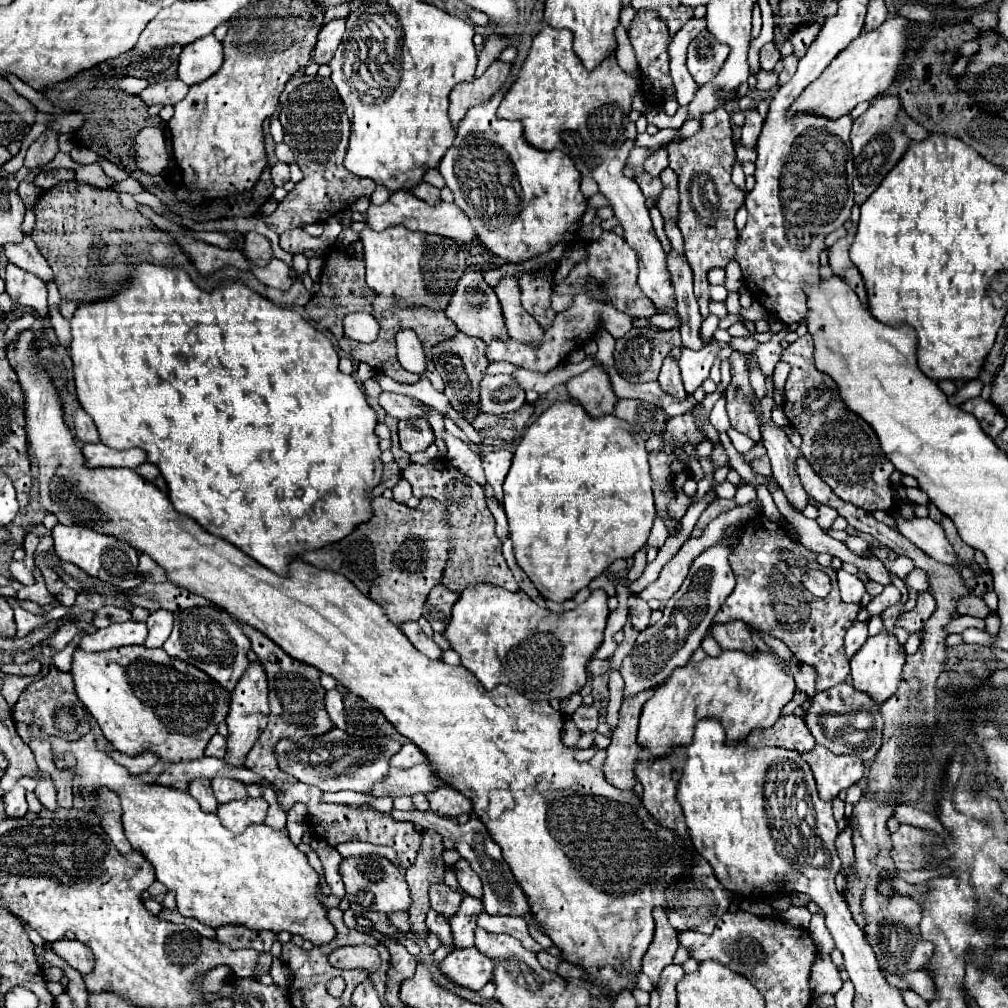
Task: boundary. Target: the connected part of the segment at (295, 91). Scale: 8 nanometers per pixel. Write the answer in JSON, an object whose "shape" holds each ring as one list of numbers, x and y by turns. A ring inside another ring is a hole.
{"shape":[[287,83,285,87,285,103,281,103,281,113,279,121,285,131,285,143,293,149,297,157,297,165,303,171,303,181,295,185,295,191,285,197,285,201,279,203,277,211,269,217,265,217,265,223,269,229,273,229,277,235,295,229,295,227,305,227,309,223,323,223,325,219,337,215,343,211,347,205,353,205,359,197,369,197,375,191,375,183,371,179,361,179,349,173,343,167,343,157,347,151,349,143,349,119,345,113,345,107,341,99,337,99,337,89,333,83]]}

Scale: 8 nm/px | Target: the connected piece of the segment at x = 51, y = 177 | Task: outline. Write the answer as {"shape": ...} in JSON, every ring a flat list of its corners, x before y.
{"shape":[[71,169,41,171,41,173,35,177,33,183,35,183,39,189,49,191,49,189,53,189,57,183,61,183,61,181,73,181,73,175,75,175,75,171,71,171]]}

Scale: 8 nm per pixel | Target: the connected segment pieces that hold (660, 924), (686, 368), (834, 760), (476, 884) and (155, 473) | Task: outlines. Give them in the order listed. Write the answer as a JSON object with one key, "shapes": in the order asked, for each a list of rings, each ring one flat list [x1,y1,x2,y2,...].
{"shapes":[[[663,907,653,909,653,919,655,919,655,937,643,957,641,971,649,975,653,983,657,983,663,967,673,961,679,943,677,943,677,931,669,925]],[[709,343,701,351,683,349,679,367,681,367,681,381,687,393,693,393,709,377,709,369,717,357,717,351,719,343]],[[821,745,801,755,811,767,817,791,823,801,833,801,843,789,849,789,863,777,863,761,855,755,835,755]],[[459,861,455,863,455,875,457,875,457,881,459,885,473,897,483,897,483,889,481,889,481,881,479,881,479,875,471,869,471,865,467,865,467,861]],[[143,463,143,465,139,465,135,471,137,471,145,481,157,485,161,491,167,491,167,483,165,483,165,479,161,477,159,469,157,469,153,463]]]}

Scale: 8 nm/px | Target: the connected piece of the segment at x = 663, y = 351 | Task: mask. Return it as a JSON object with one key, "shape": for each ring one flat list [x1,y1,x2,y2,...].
{"shape":[[633,327,625,337,617,339,615,369,629,383,657,381,663,359,673,347,681,347,677,329,653,331]]}

